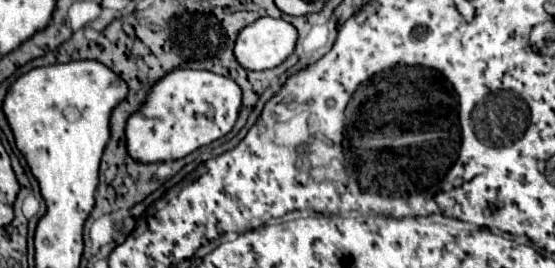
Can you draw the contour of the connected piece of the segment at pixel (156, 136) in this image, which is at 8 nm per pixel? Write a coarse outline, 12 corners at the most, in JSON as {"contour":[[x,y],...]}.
{"contour":[[171,70],[125,122],[135,162],[179,160],[231,132],[242,92]]}

